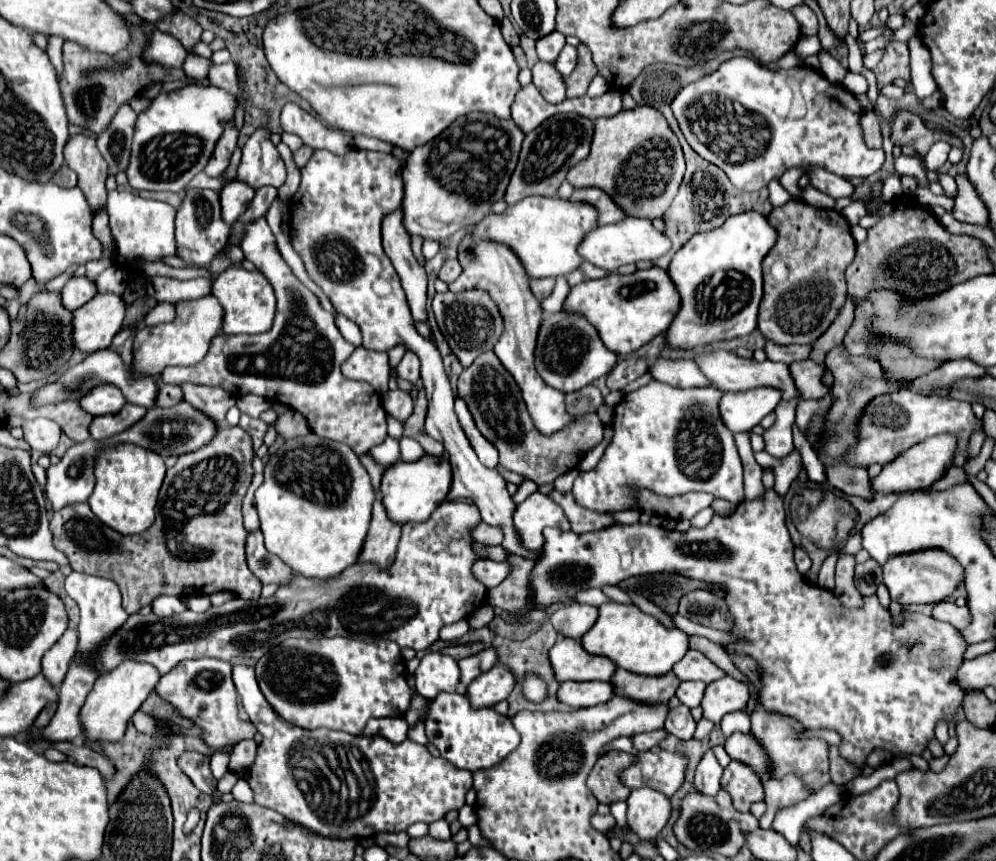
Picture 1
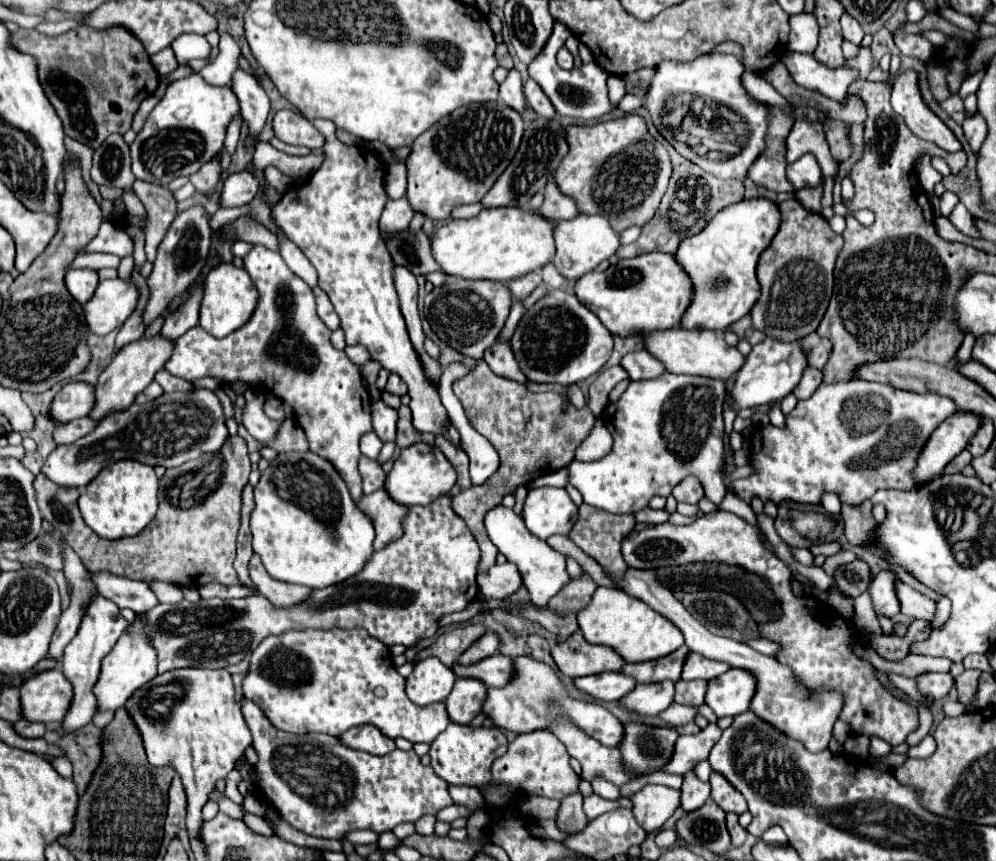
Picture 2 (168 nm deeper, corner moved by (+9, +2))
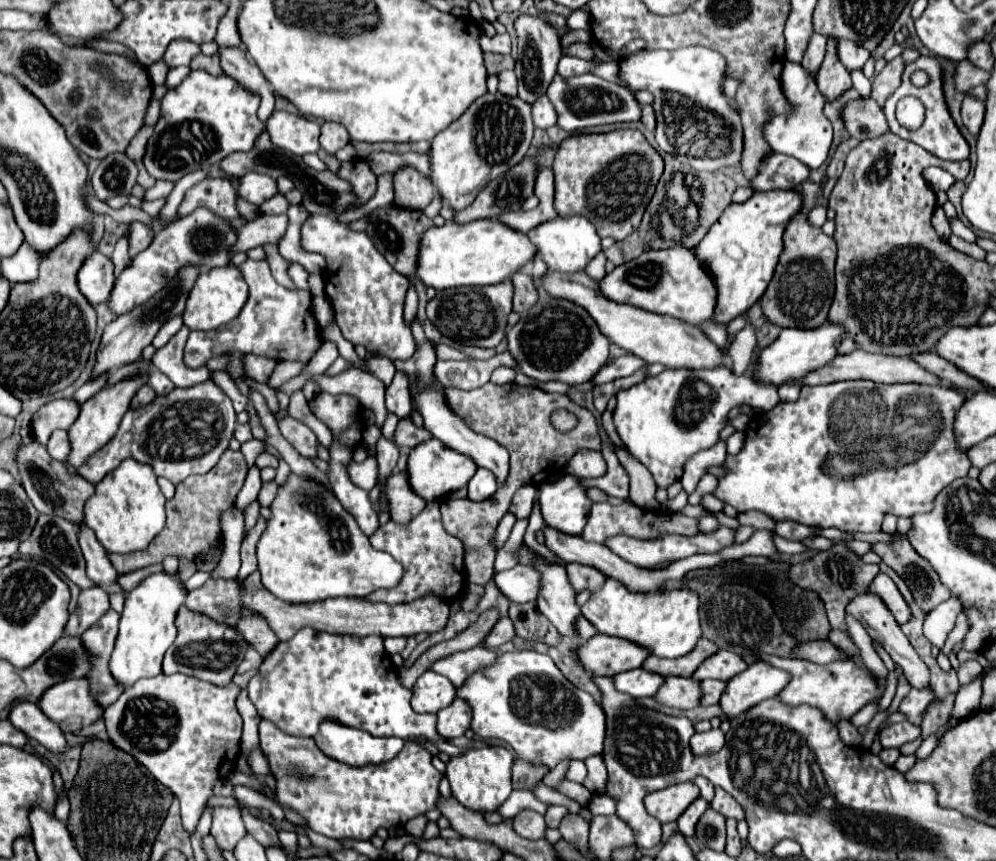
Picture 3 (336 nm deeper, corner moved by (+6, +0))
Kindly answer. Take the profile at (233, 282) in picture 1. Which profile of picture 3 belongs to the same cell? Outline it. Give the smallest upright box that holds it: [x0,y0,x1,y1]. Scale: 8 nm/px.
[182,265,246,331]

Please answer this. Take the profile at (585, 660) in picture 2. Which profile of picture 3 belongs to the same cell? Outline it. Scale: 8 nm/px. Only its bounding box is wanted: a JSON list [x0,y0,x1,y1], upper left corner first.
[576,633,650,677]

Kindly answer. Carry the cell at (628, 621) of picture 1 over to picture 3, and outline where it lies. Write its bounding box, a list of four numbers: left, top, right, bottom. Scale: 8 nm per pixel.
[582,579,702,657]

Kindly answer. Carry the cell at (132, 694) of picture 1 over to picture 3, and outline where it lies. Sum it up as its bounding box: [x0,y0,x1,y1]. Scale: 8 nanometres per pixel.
[110,571,186,687]

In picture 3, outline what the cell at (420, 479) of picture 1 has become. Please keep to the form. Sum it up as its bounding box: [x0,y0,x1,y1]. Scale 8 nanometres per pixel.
[408,437,478,501]

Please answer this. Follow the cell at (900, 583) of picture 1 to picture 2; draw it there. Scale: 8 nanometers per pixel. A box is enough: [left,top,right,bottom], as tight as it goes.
[871,569,901,617]

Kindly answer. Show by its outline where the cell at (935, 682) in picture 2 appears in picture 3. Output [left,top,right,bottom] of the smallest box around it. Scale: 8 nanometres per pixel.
[898,689,934,727]

